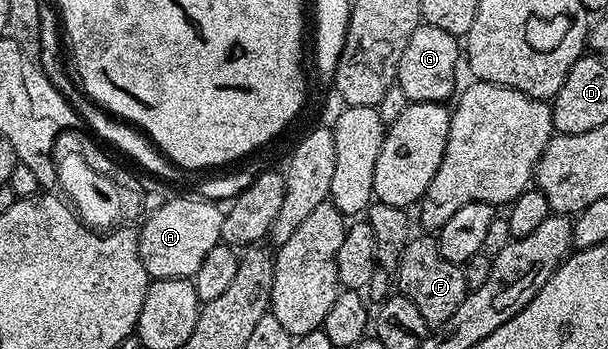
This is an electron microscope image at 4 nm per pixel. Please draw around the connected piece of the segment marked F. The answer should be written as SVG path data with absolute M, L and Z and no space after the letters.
M417 235L409 240L395 270L395 285L400 296L411 299L411 303L419 307L419 312L430 327L447 323L447 319L455 315L455 307L463 303L467 292L464 268L458 262L448 261L432 236Z

